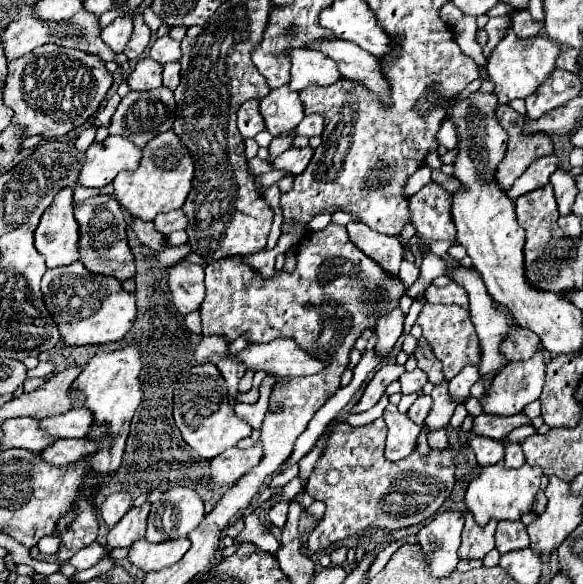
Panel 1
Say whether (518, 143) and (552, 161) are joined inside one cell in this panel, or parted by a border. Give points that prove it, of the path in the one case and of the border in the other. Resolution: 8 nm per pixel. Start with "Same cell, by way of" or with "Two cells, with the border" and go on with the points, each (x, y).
Two cells, with the border (507, 193), (512, 184), (528, 169), (530, 164), (533, 164), (538, 158), (552, 154), (555, 151)

